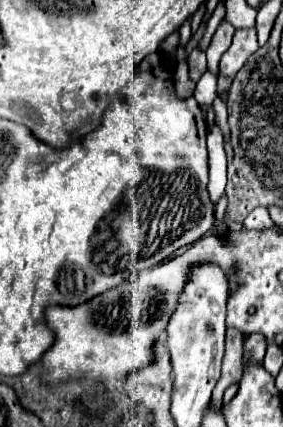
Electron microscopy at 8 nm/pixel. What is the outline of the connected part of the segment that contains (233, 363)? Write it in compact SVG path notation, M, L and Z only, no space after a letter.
M229 327L227 335L225 335L225 357L223 357L221 379L219 379L219 383L215 385L215 391L213 391L215 409L221 407L223 391L229 385L233 385L235 381L239 381L241 371L243 371L243 333Z

